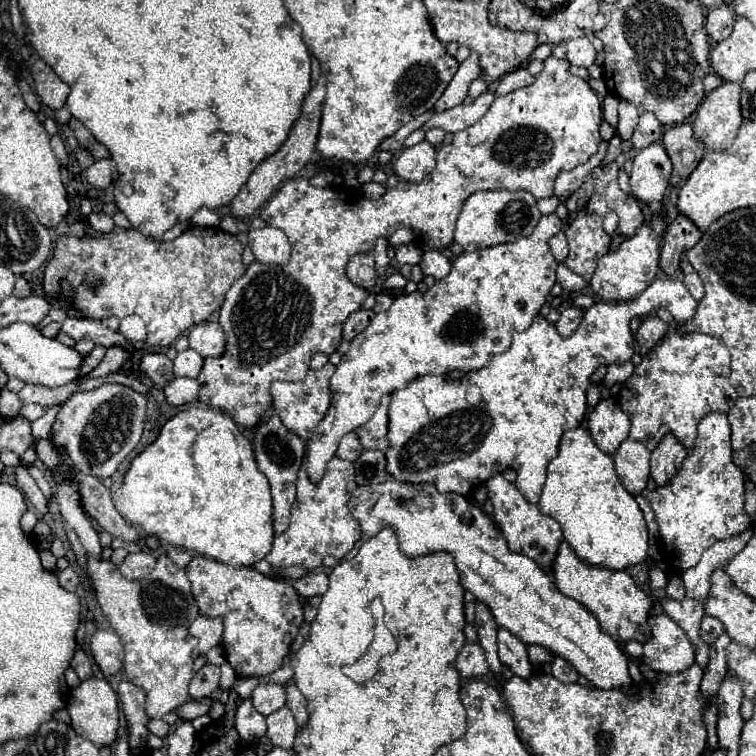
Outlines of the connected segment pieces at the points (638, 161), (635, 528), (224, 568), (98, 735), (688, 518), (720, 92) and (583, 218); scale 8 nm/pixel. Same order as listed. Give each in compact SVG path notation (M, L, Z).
M662 143L648 145L634 157L634 169L630 173L632 195L642 203L660 203L670 185L672 163Z
M584 427L568 429L562 435L558 455L548 463L548 477L538 507L542 509L542 513L554 517L562 525L564 541L588 565L606 569L626 569L648 559L648 529L642 509L634 501L634 495L630 495L616 477L612 455L600 451L592 435Z
M194 557L190 565L186 567L186 575L192 583L192 595L196 599L196 605L202 615L208 617L220 617L224 623L224 637L222 645L226 651L228 663L234 667L238 675L256 675L264 677L274 673L282 663L284 657L290 651L290 641L298 635L298 629L302 625L302 603L300 595L288 581L280 581L274 577L268 577L254 567L232 567L208 557Z
M86 679L82 681L74 691L74 697L70 697L66 709L70 715L70 725L74 727L74 731L82 737L86 737L88 741L94 741L94 745L102 747L102 745L112 745L116 741L116 733L118 733L118 719L120 719L120 705L118 705L118 695L114 693L114 689L110 687L110 683L106 679Z
M710 413L698 423L698 437L692 453L670 483L656 491L644 491L659 527L664 545L672 552L678 569L698 563L704 549L720 539L738 535L752 527L752 517L744 511L744 473L734 461L730 443L730 423L724 413Z
M726 81L702 99L694 119L694 135L706 149L718 151L734 143L734 137L742 125L740 93L740 83Z
M596 213L578 215L566 229L570 255L564 261L574 273L590 281L598 257L610 251L610 235L602 229L602 217Z

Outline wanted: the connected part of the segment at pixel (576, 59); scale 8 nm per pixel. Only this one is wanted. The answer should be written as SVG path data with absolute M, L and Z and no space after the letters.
M576 37L566 41L566 51L568 51L568 61L572 65L590 67L596 59L596 49L592 47L588 37Z

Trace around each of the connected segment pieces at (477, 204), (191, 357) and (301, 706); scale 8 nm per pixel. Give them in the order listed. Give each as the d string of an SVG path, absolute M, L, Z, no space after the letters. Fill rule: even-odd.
M506 189L476 191L464 201L464 207L456 221L454 237L464 251L484 249L500 243L512 243L512 241L518 241L520 237L530 235L540 217L542 213L538 211L536 197L528 191L506 191Z
M192 349L180 351L174 359L174 375L176 377L198 377L202 365L204 365L204 359L196 351Z
M294 683L286 685L286 707L290 707L296 723L300 727L306 725L308 721L308 709L306 709L306 699L302 697L302 693L298 691L298 687Z

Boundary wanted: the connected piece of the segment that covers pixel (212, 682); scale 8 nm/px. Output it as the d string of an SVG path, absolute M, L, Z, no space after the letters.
M206 663L192 679L190 683L190 697L192 699L202 699L202 697L210 697L216 689L218 689L218 677L220 677L220 669L212 663Z

